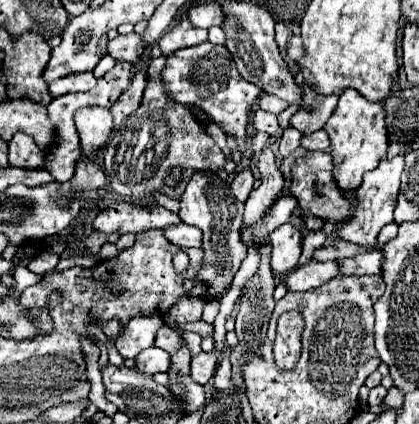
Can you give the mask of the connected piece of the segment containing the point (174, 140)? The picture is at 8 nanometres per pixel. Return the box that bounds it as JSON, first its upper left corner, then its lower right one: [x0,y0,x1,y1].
[103,55,225,199]

